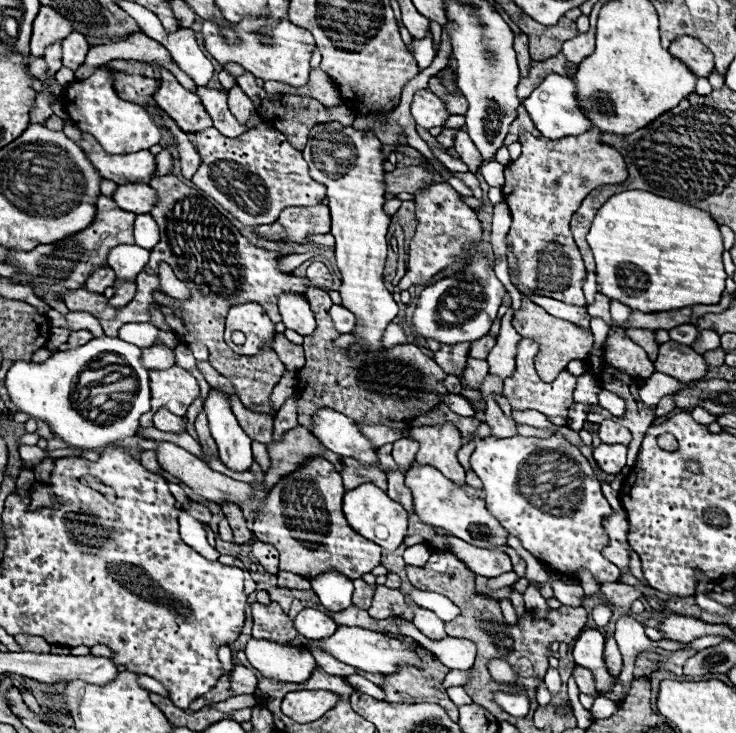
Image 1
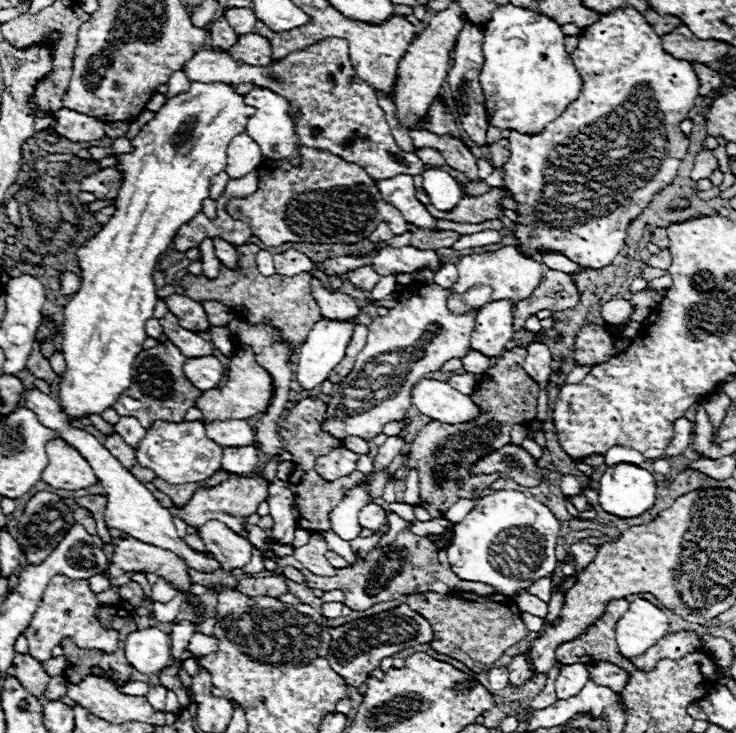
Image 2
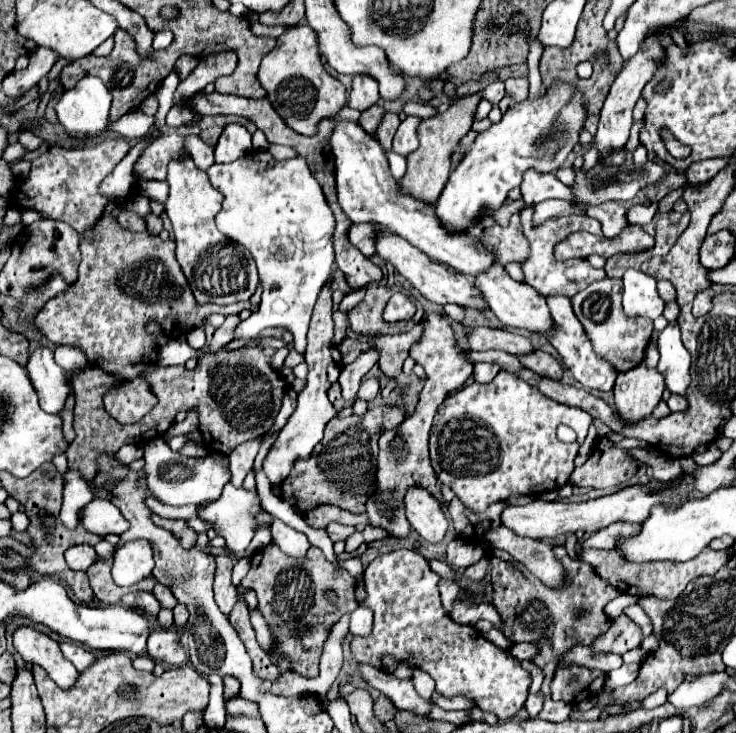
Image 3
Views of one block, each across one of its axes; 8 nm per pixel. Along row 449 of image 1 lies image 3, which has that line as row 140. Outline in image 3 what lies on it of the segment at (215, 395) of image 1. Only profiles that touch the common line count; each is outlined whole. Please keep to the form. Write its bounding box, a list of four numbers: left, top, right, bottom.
[216,124,252,164]

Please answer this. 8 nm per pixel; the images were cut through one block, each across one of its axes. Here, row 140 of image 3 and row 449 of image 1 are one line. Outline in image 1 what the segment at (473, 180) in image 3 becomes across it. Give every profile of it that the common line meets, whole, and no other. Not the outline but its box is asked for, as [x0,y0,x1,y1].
[470,434,620,584]

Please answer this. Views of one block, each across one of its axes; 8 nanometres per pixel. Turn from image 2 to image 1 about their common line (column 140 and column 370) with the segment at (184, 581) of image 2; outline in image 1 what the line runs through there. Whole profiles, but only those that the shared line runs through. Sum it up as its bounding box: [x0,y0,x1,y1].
[254,458,382,580]

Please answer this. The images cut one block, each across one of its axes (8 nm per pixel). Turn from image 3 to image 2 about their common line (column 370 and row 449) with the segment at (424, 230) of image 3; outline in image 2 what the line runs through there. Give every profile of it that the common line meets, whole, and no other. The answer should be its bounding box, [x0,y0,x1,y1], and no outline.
[136,422,222,484]

